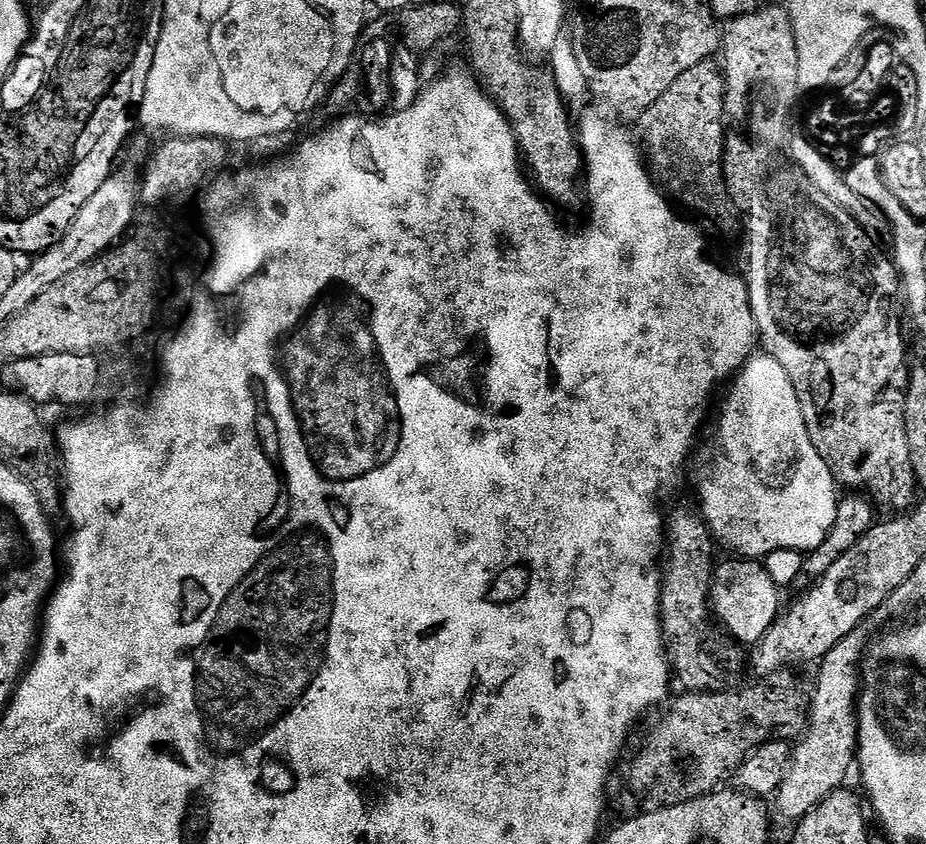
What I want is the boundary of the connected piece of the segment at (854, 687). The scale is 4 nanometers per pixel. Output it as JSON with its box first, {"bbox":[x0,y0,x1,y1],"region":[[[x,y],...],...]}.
{"bbox":[774,631,866,822],"region":[[[863,631],[851,632],[830,654],[826,654],[823,660],[819,661],[820,673],[815,673],[817,692],[814,694],[812,709],[808,715],[807,731],[800,737],[798,743],[792,749],[792,760],[788,763],[780,787],[774,793],[776,800],[776,812],[784,820],[799,822],[808,813],[812,812],[831,792],[837,791],[840,784],[848,776],[848,771],[853,771],[854,755],[858,750],[856,739],[856,717],[858,715],[858,669],[862,663],[862,653],[866,648]]]}

